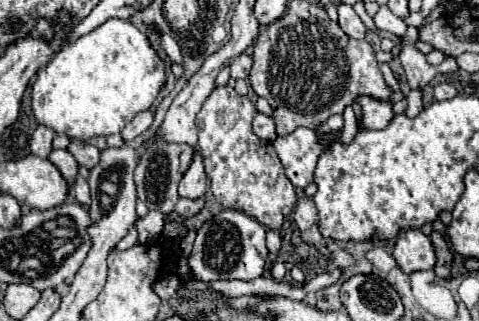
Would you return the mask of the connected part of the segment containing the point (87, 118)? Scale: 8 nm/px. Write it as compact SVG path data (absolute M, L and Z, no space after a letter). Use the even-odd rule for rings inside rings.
M110 19L74 43L64 45L52 61L36 73L36 81L32 85L32 109L40 125L46 125L56 133L66 133L72 139L82 141L92 137L108 137L112 133L120 133L134 115L148 111L164 83L166 65L150 45L148 35L126 19Z

